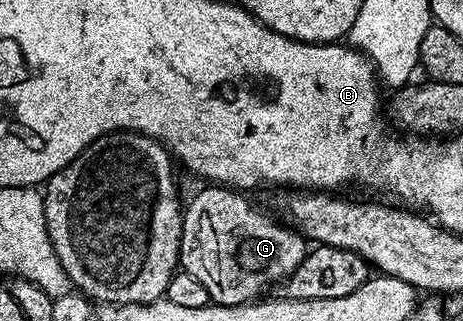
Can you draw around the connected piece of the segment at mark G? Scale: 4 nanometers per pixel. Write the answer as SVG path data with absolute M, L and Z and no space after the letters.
M215 183L204 188L183 210L179 268L202 282L213 305L255 302L267 285L283 282L302 263L305 238L255 209L243 192Z

